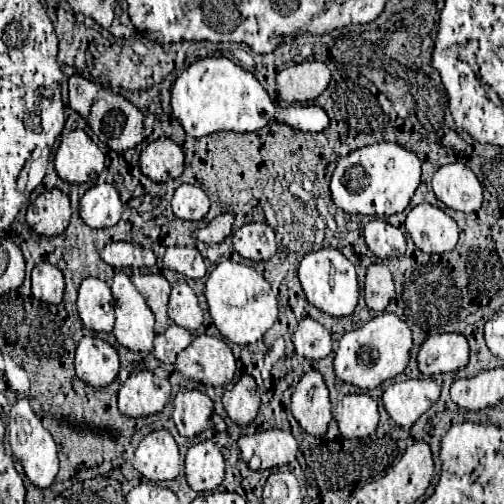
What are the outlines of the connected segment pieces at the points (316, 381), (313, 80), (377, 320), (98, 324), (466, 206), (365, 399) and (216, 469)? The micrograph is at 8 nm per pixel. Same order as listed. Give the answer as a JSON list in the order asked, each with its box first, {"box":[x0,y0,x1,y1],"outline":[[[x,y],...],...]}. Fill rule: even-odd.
[{"box":[292,371,332,437],"outline":[[[308,371],[292,393],[292,415],[300,427],[314,435],[322,437],[332,419],[332,407],[328,399],[328,389],[318,371]]]},{"box":[276,63,330,103],"outline":[[[300,63],[286,67],[276,77],[278,95],[288,103],[306,103],[326,91],[330,83],[330,69],[320,63]]]},{"box":[334,313,412,391],"outline":[[[382,313],[370,319],[360,329],[346,333],[338,341],[338,349],[334,357],[334,373],[344,383],[356,385],[364,391],[372,391],[386,379],[392,379],[406,369],[410,359],[410,347],[412,347],[412,333],[408,325],[402,319],[398,319],[394,313]]]},{"box":[78,277,114,333],"outline":[[[86,277],[78,289],[78,313],[84,327],[96,333],[110,333],[114,327],[114,299],[106,281]]]},{"box":[432,163,482,213],"outline":[[[464,163],[440,167],[432,177],[432,191],[454,211],[472,213],[482,205],[482,185]]]},{"box":[336,393,378,439],"outline":[[[366,393],[346,395],[336,405],[336,423],[346,439],[364,439],[376,431],[378,405]]]},{"box":[186,441,224,493],"outline":[[[202,441],[188,449],[186,479],[198,493],[212,491],[224,481],[224,457],[212,441]]]}]

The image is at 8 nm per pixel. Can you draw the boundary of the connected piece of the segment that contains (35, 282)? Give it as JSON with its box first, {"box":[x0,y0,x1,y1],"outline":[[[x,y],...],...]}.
{"box":[32,263,64,305],"outline":[[[38,263],[32,269],[32,295],[44,303],[58,305],[64,297],[62,271],[50,263]]]}

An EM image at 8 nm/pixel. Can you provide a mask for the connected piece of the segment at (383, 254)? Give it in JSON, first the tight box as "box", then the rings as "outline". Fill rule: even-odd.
{"box":[364,219,406,259],"outline":[[[374,219],[364,227],[364,239],[368,249],[380,259],[400,257],[406,251],[404,233],[382,219]]]}

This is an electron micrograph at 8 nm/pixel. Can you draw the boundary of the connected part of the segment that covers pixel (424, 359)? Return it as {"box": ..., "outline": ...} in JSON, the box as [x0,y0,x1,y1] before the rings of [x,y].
{"box":[416,333,468,377],"outline":[[[456,333],[432,335],[420,345],[416,359],[420,373],[426,377],[458,371],[468,363],[468,343]]]}

